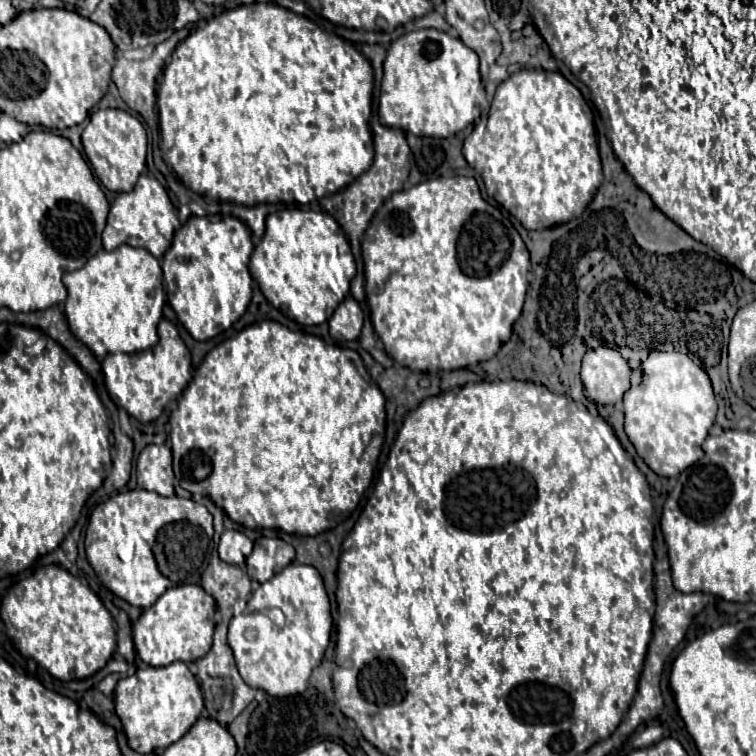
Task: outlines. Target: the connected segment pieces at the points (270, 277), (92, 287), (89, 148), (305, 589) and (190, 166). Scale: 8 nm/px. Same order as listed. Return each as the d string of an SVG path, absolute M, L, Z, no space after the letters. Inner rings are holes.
M280 210L266 218L266 232L250 258L250 274L266 300L300 324L322 324L350 290L356 264L338 222L314 210Z
M122 244L110 252L100 250L82 268L74 272L66 272L62 282L68 288L64 314L70 332L96 356L102 356L102 344L106 352L140 352L158 344L156 326L162 318L162 306L166 303L166 294L162 286L162 268L148 250L134 248L128 244Z
M96 110L82 132L82 146L98 180L112 192L130 192L146 169L148 138L144 126L124 110Z
M292 562L286 568L282 568L278 574L274 574L268 582L264 582L262 590L264 590L264 594L268 598L268 604L278 606L284 612L286 624L278 630L268 620L268 616L264 616L264 614L240 614L240 616L236 616L234 622L228 626L228 646L232 648L236 668L238 668L240 676L242 676L242 680L250 688L260 688L270 696L284 698L284 696L302 694L306 690L306 686L308 686L308 678L310 678L312 670L322 662L326 646L330 642L332 616L330 616L330 600L328 600L328 594L324 590L322 576L318 574L318 570L314 566ZM250 628L256 632L254 640L248 640L246 634L244 634Z
M248 4L238 6L234 10L226 10L220 16L214 16L206 22L206 26L194 30L186 40L182 40L172 56L166 62L166 68L162 72L164 80L158 86L158 122L162 132L162 156L164 162L174 168L178 178L186 188L190 188L196 194L208 196L212 200L220 202L234 202L244 206L254 204L308 204L314 198L330 196L344 186L348 186L358 174L366 172L370 168L370 162L374 160L374 148L372 148L372 132L368 126L370 118L370 104L372 104L372 66L369 60L357 49L357 47L336 34L329 33L310 20L294 14L292 10L286 10L278 4Z

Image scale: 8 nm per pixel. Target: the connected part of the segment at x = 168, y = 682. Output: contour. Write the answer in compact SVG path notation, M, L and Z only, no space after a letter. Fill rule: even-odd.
M172 662L162 668L140 668L134 676L122 678L116 684L116 714L122 720L128 736L128 746L140 754L168 748L180 740L204 710L204 698L194 674L184 662Z

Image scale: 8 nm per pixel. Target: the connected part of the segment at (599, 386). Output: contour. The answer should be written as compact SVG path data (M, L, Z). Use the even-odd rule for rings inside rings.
M598 346L594 350L588 350L582 358L582 382L586 396L596 404L616 404L630 388L630 366L620 356L618 350L612 350L608 346Z

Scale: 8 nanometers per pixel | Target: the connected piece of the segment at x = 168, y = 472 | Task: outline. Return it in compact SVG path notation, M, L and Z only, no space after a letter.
M166 444L146 446L136 460L138 488L156 492L160 496L174 496L172 452Z

